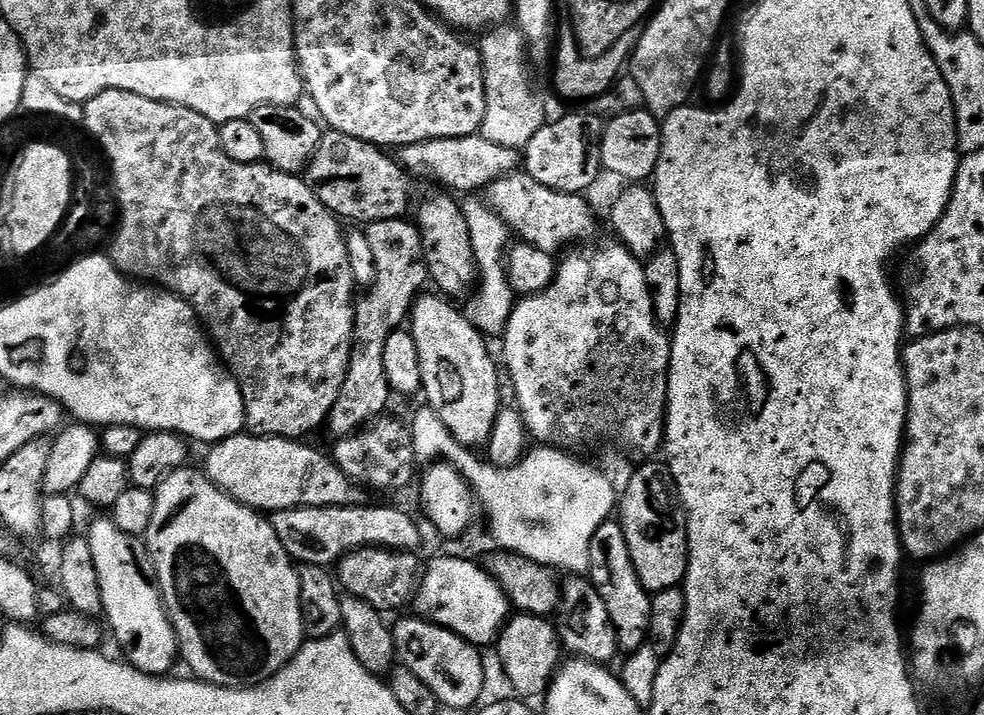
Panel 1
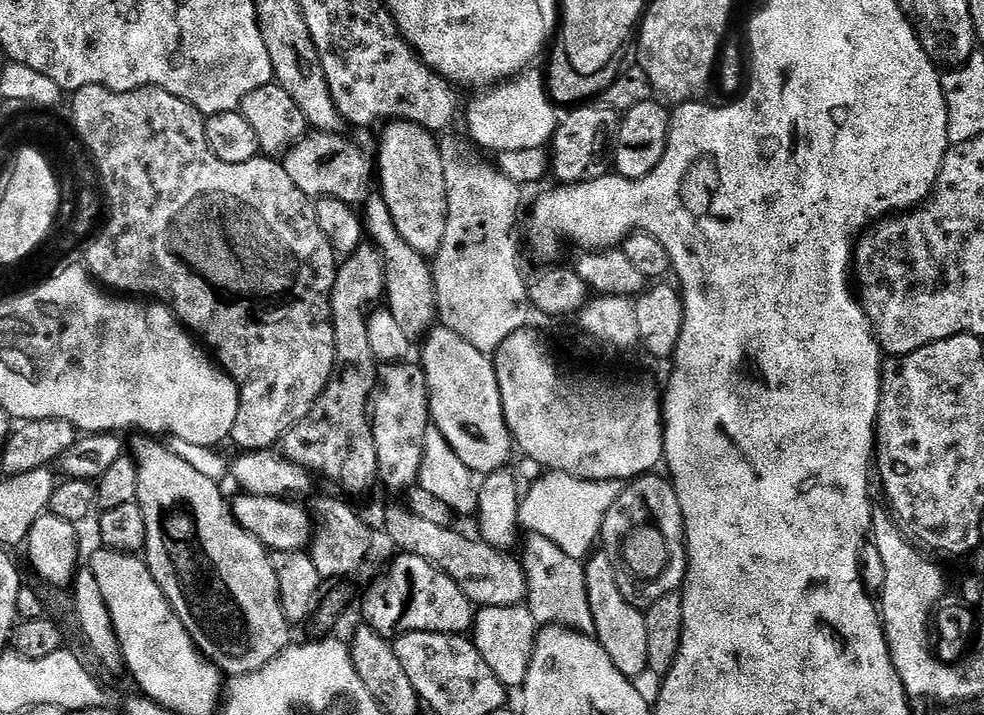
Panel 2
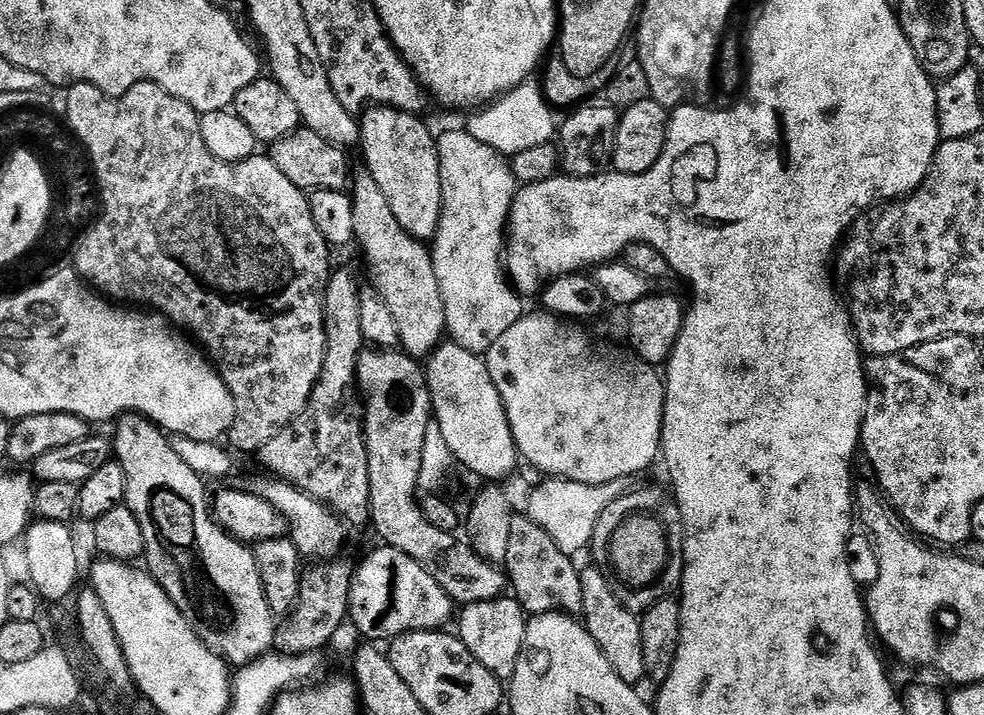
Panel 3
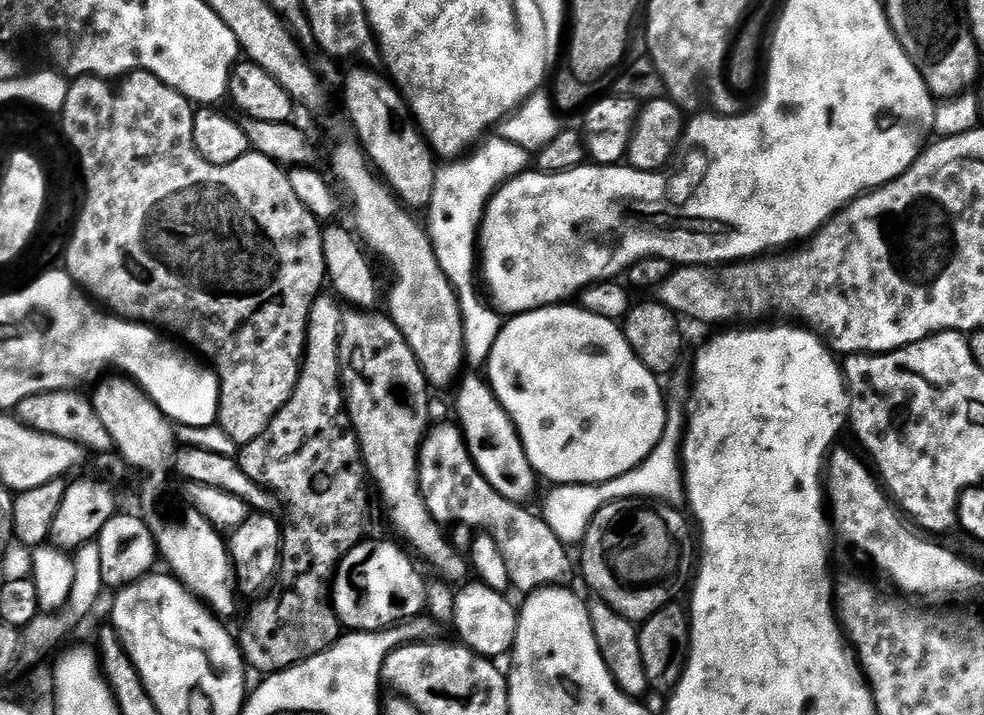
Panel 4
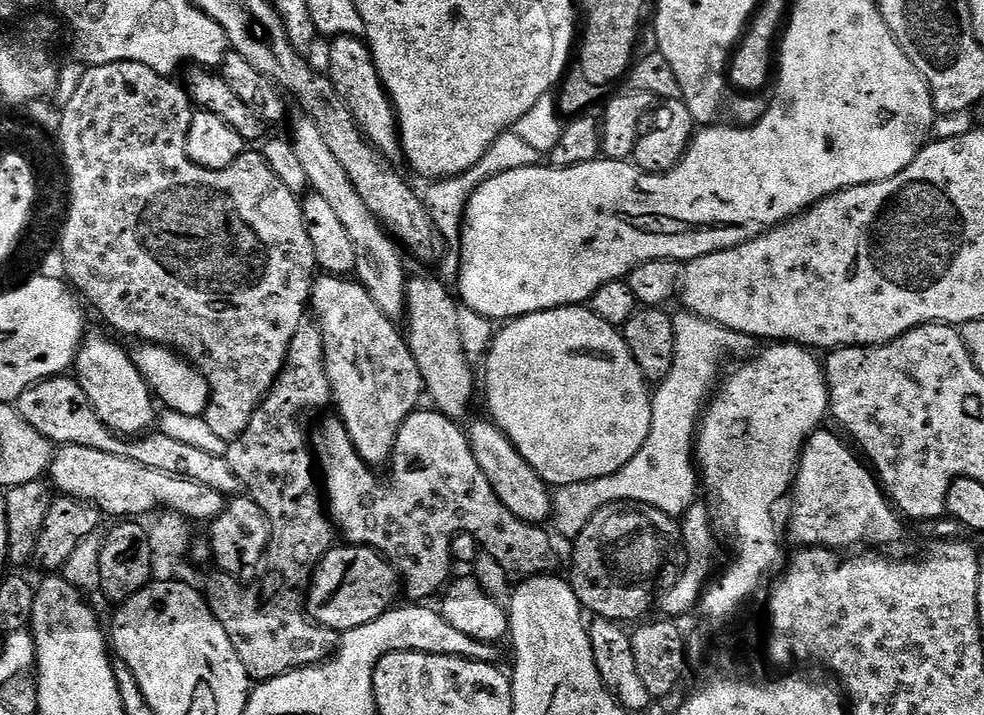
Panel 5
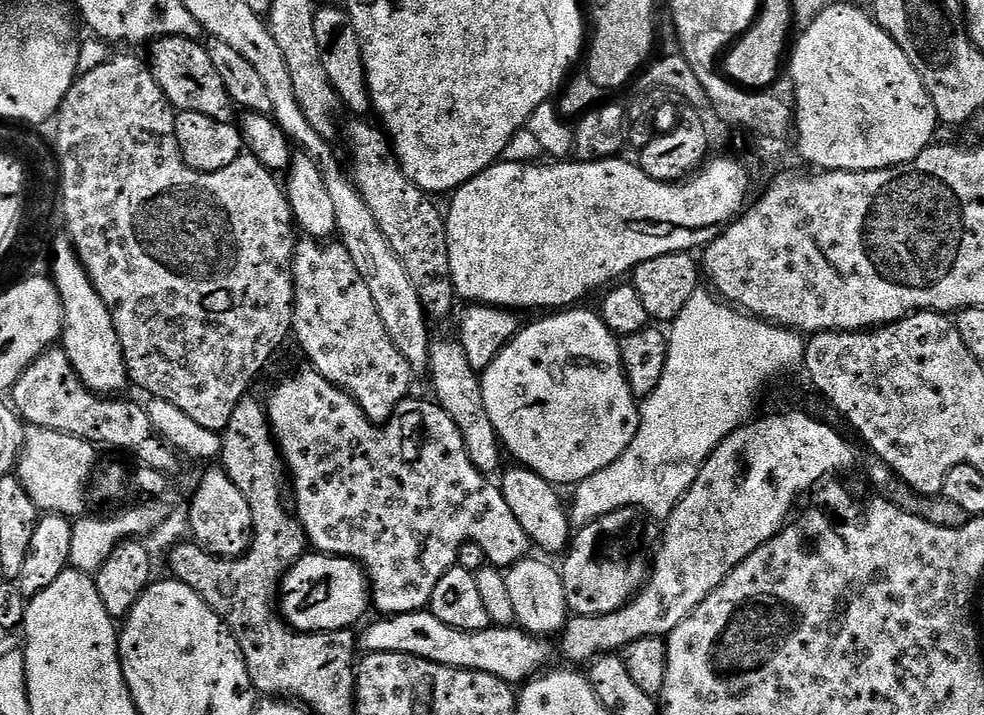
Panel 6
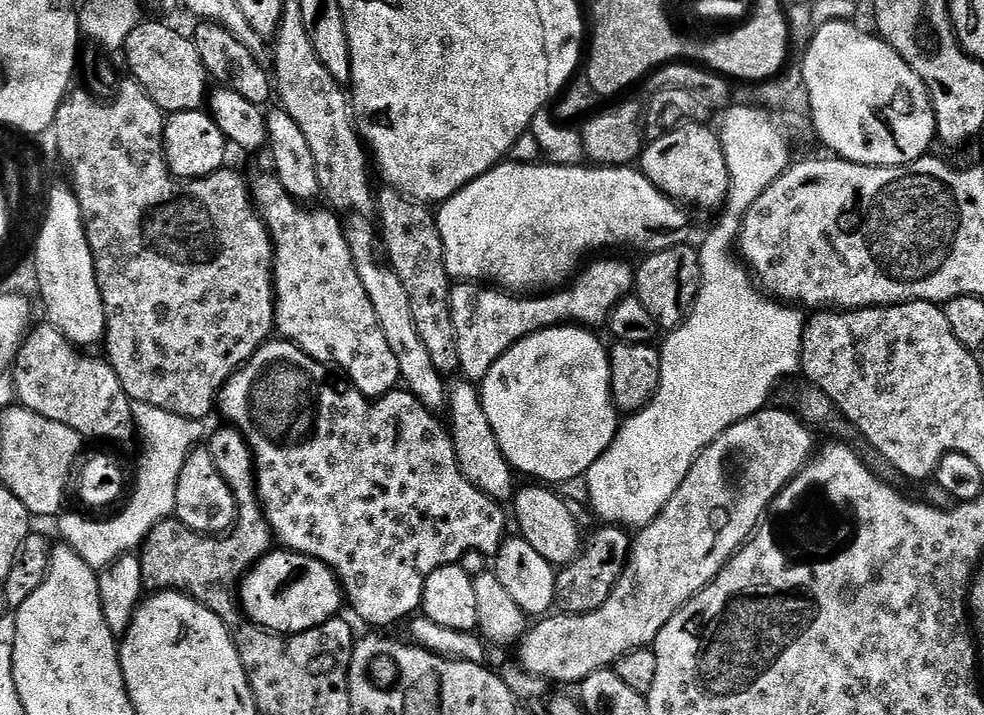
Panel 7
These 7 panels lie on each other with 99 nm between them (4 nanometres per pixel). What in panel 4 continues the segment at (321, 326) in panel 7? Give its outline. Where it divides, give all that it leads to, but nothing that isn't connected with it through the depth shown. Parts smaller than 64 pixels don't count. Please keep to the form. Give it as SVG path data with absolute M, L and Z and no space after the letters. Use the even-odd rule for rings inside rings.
M345 311L344 334L340 337L340 378L344 385L348 416L352 420L352 428L356 431L360 443L360 453L364 456L364 467L368 469L375 491L376 488L380 491L380 500L388 511L389 522L396 527L397 534L401 536L399 539L417 557L420 555L446 583L460 586L469 579L469 561L451 544L445 529L430 514L424 496L420 493L420 445L423 444L430 428L430 423L428 424L430 385L418 366L418 358L414 358L414 350L410 350L398 326L387 315L374 315L376 314L371 314L369 311Z

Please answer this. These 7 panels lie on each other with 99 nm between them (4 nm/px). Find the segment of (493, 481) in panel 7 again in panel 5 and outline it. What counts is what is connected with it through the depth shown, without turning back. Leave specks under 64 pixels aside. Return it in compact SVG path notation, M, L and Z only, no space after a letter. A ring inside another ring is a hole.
M413 275L408 282L406 339L420 371L427 399L436 403L433 404L435 411L460 422L472 408L472 399L476 396L476 376L472 373L473 361L468 359L462 346L458 326L460 308L457 297L453 293L452 296L442 281L432 276Z

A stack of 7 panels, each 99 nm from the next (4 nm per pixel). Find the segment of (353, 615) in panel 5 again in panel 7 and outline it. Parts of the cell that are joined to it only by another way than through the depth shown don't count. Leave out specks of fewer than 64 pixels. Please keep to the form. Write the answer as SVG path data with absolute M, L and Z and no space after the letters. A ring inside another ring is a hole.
M279 550L251 565L238 588L238 600L249 621L277 634L295 634L317 628L342 608L342 589L335 572L312 556Z

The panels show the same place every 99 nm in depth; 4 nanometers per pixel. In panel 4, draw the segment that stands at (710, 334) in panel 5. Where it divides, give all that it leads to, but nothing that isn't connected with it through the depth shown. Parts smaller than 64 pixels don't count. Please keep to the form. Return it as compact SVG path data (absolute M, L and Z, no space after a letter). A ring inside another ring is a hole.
M669 430L654 446L640 467L622 474L605 484L562 484L549 487L548 497L544 500L542 515L550 530L558 534L558 538L566 546L576 546L583 541L590 522L594 522L594 514L602 510L602 506L612 504L616 500L634 500L643 498L654 500L664 506L680 506L685 503L684 475L680 463L681 437Z

